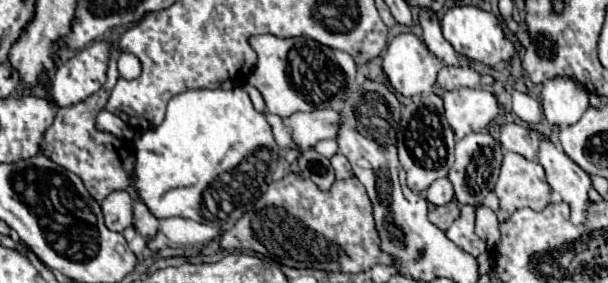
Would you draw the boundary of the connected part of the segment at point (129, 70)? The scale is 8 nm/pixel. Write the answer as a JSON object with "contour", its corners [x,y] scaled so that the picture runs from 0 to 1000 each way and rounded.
{"contour":[[[199,191],[196,205],[196,261],[206,276],[206,283],[219,283],[232,261],[232,219],[225,198],[219,191]]]}

